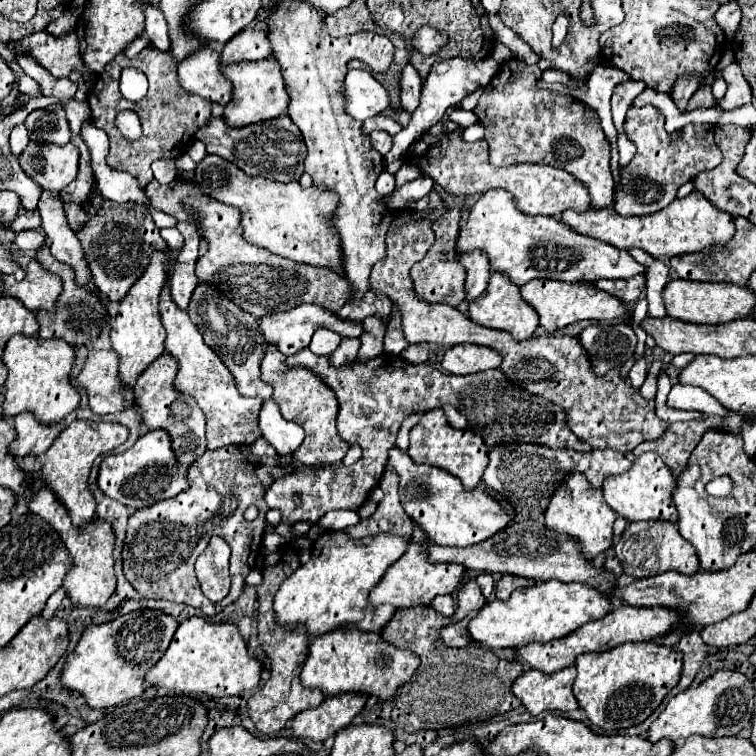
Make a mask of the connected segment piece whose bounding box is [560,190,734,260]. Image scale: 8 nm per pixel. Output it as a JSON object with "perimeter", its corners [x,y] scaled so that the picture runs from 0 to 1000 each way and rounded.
{"perimeter":[[[915,254],[905,262],[894,262],[889,270],[881,275],[870,278],[868,283],[857,286],[831,286],[823,288],[820,283],[812,283],[810,278],[788,278],[780,275],[775,280],[762,280],[762,278],[749,278],[741,288],[746,296],[751,294],[754,302],[765,304],[772,312],[783,312],[791,317],[799,317],[815,328],[849,328],[865,341],[881,344],[897,336],[913,336],[931,331],[934,325],[944,323],[960,323],[968,310],[971,310],[971,288],[955,278],[947,278],[942,267],[937,267],[926,254]]]}

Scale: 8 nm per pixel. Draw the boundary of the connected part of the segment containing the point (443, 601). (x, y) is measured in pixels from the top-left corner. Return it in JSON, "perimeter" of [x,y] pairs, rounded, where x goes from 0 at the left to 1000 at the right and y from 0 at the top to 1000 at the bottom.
{"perimeter":[[[579,788],[579,791],[574,791],[571,794],[571,799],[569,799],[577,810],[582,810],[582,812],[587,812],[587,815],[598,815],[601,812],[601,791],[598,788]]]}

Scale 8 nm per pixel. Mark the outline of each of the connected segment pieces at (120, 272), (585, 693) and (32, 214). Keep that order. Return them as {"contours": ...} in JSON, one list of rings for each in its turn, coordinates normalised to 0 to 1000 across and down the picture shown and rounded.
{"contours":[[[[122,251],[119,265],[111,270],[111,275],[122,288],[119,296],[111,299],[101,312],[114,333],[124,376],[130,386],[138,389],[146,399],[159,399],[164,389],[172,384],[175,373],[180,373],[185,362],[193,357],[201,333],[220,331],[222,325],[212,315],[212,304],[204,299],[193,272],[148,270],[143,265],[135,265],[127,257],[127,251]]],[[[825,849],[802,862],[780,862],[762,870],[765,894],[759,921],[783,958],[796,966],[823,966],[852,955],[899,902],[899,862],[868,849]]],[[[26,272],[21,288],[19,288],[16,296],[13,296],[13,302],[16,302],[19,307],[40,304],[40,302],[48,304],[48,302],[53,302],[53,296],[56,296],[56,288],[53,288],[50,278],[34,278],[32,272]]]]}

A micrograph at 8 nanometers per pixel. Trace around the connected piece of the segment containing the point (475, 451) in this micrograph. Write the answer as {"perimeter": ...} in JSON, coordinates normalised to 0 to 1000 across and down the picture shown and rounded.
{"perimeter":[[[582,540],[561,545],[556,558],[545,566],[540,601],[553,614],[569,614],[569,616],[585,619],[585,622],[606,630],[611,635],[614,646],[619,646],[619,648],[632,643],[632,638],[638,635],[638,627],[643,622],[643,614],[646,614],[646,590],[640,587],[640,582],[622,569],[598,566]]]}

